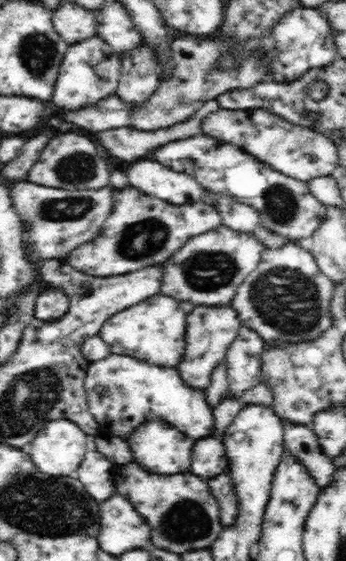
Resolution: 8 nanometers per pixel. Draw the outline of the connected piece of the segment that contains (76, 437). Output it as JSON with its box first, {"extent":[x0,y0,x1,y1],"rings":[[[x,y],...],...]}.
{"extent":[28,420,91,475],"rings":[[[55,420],[40,429],[34,441],[28,445],[36,467],[48,475],[74,475],[89,451],[91,437],[76,423],[69,420]]]}

